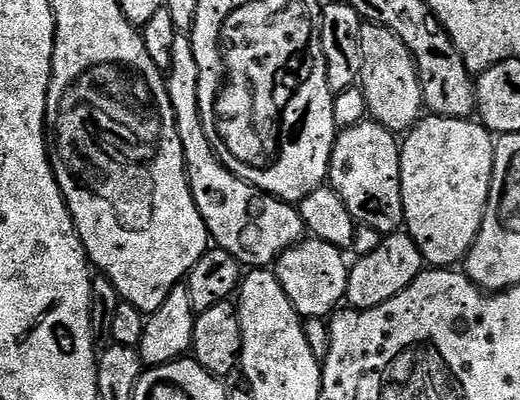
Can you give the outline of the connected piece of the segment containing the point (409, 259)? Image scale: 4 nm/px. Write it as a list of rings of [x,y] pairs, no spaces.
[[[399,230],[383,235],[376,250],[357,257],[349,269],[345,303],[352,308],[375,308],[404,291],[424,270],[424,261],[414,239]]]

